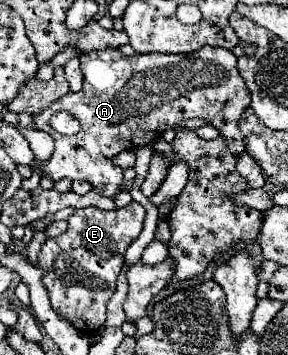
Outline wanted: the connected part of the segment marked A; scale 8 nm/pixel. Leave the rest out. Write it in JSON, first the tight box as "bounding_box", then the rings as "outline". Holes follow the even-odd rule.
{"bounding_box":[33,46,251,196],"outline":[[[203,46],[189,54],[135,54],[127,58],[119,48],[93,50],[83,56],[83,88],[75,94],[67,94],[55,100],[49,108],[33,116],[37,128],[49,132],[55,140],[55,154],[43,164],[43,176],[53,180],[87,180],[93,192],[101,196],[115,196],[123,184],[121,172],[111,174],[111,160],[123,150],[135,150],[161,136],[167,128],[177,126],[183,118],[203,118],[215,126],[225,138],[233,156],[245,152],[243,134],[237,120],[251,104],[251,94],[239,78],[237,58],[227,48]],[[67,110],[81,122],[81,132],[75,136],[61,136],[49,126],[49,118],[55,112]],[[105,162],[107,172],[105,172]]]}

